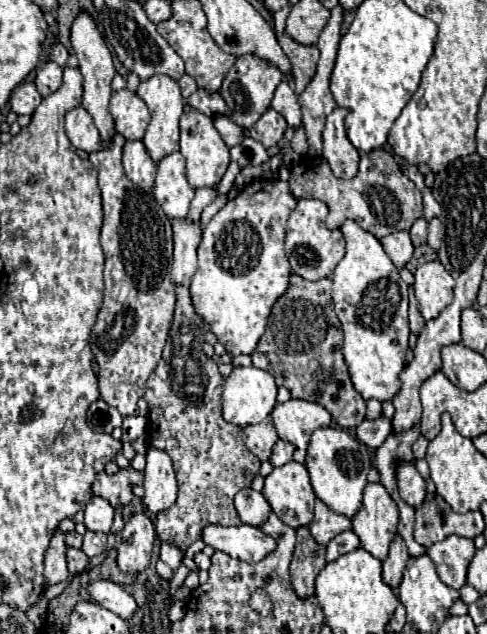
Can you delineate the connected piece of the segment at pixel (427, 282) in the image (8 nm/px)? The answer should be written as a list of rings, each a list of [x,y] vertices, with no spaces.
[[[440,260],[422,264],[414,272],[414,278],[416,278],[414,292],[418,300],[418,310],[424,316],[424,320],[432,320],[452,302],[456,282]]]

